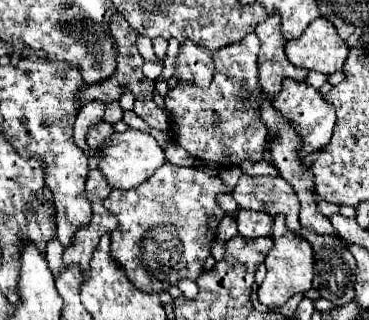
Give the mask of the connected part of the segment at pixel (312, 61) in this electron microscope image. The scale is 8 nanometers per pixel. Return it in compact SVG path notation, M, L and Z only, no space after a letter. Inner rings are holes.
M320 16L300 38L286 42L286 56L294 66L330 76L342 70L348 58L348 46L338 36L334 24Z

